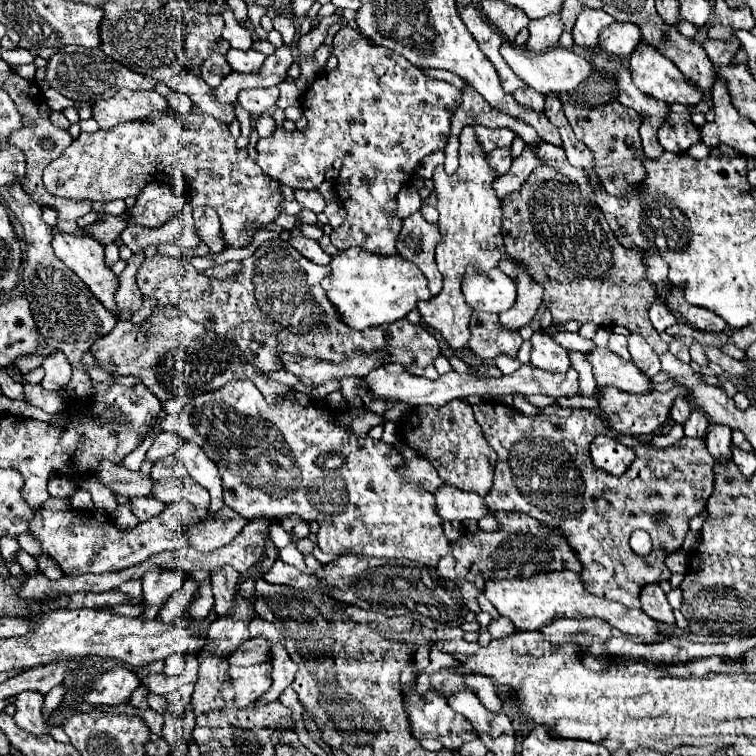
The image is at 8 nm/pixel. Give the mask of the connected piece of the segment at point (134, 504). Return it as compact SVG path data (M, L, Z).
M145 496L145 498L131 498L131 512L139 518L139 522L145 522L149 518L153 518L155 514L163 512L165 504L159 502L153 496Z

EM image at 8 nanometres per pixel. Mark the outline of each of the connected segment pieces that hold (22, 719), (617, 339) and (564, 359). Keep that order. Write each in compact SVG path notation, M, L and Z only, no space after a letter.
M25 690L17 694L17 712L15 712L15 722L19 728L31 732L31 734L45 734L47 732L47 720L41 716L41 706L43 706L45 696L41 692L31 692Z
M611 334L609 338L609 350L619 354L623 360L629 360L629 350L627 350L627 338L621 336L621 334Z
M533 334L531 336L533 352L531 352L531 364L547 370L547 372L567 372L571 362L569 354L563 346L559 346L551 334Z

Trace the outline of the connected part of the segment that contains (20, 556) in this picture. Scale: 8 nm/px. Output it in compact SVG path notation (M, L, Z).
M19 550L19 552L15 554L15 560L21 564L21 568L23 568L25 572L35 572L35 570L37 570L37 562L35 562L35 558L33 558L31 554L23 552L23 550Z

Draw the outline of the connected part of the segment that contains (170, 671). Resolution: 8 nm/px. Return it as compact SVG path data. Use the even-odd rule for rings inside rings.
M173 654L173 656L169 656L169 658L165 660L165 670L163 670L163 674L167 674L167 676L179 676L179 674L183 672L183 668L185 668L183 656Z

